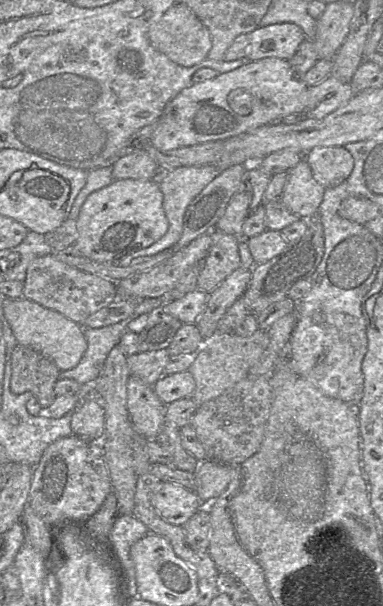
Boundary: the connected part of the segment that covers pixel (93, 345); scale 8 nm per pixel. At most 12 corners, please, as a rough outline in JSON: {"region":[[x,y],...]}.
{"region":[[129,318],[83,328],[87,349],[59,379],[95,382]]}

